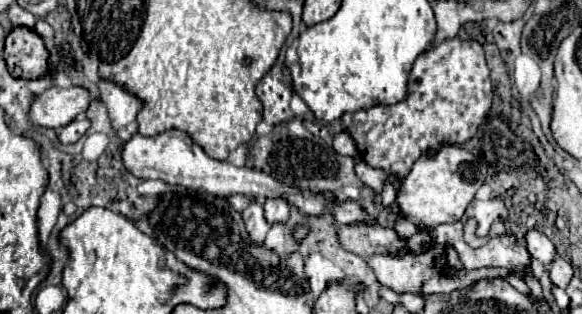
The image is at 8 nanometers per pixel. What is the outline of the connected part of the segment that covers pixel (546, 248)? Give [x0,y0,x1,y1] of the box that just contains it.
[525,230,555,264]

